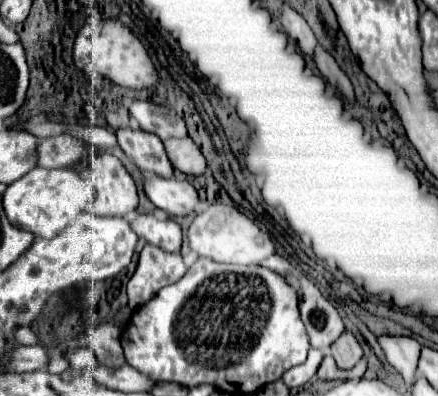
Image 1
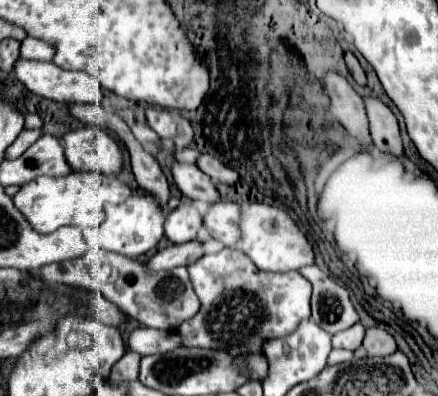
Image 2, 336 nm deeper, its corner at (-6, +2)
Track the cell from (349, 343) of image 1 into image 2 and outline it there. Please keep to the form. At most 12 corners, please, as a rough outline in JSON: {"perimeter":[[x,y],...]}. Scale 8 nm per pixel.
{"perimeter":[[355,324],[333,336],[333,348],[357,350],[365,328]]}

